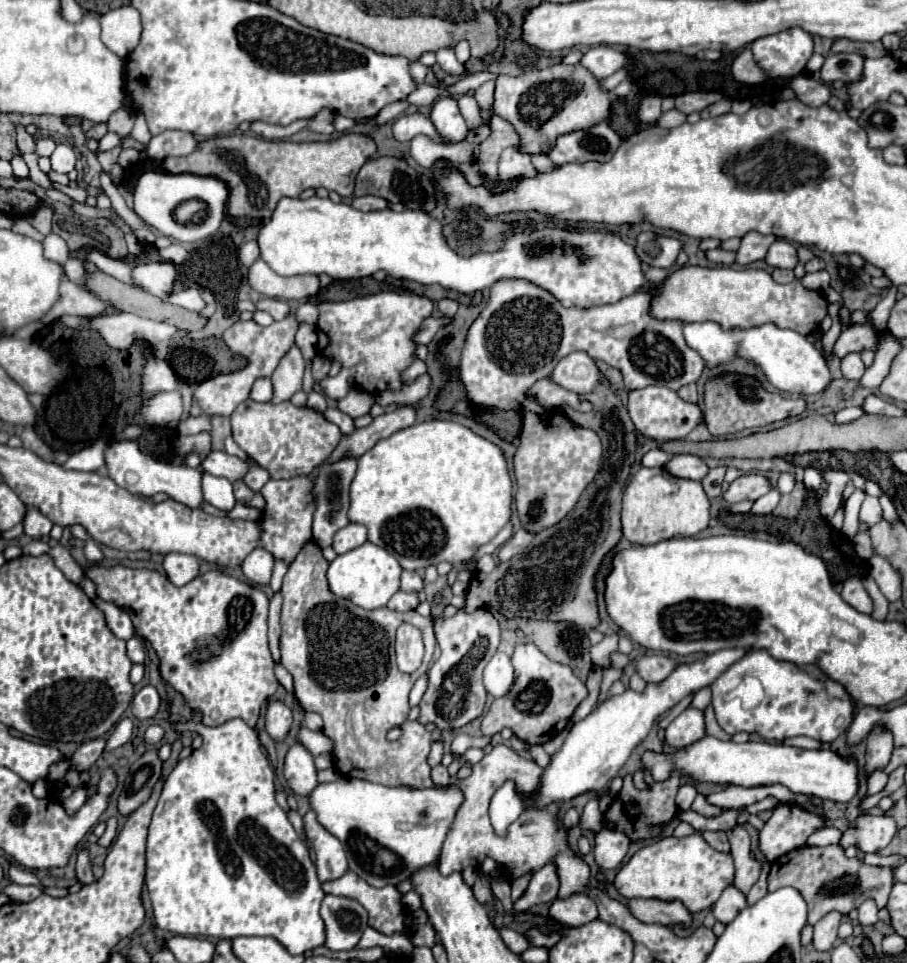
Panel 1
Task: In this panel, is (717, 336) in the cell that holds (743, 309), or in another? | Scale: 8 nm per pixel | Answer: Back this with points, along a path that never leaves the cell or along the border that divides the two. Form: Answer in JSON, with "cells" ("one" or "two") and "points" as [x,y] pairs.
{"cells":"two","points":[[684,324],[715,322],[719,323],[721,327],[732,329],[754,327],[756,324],[771,322],[775,323],[777,327],[792,329],[806,336]]}

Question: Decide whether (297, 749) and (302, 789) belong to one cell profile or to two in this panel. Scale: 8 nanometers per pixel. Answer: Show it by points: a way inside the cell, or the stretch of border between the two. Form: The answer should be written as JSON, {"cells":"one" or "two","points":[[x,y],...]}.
{"cells":"one","points":[[303,771]]}

